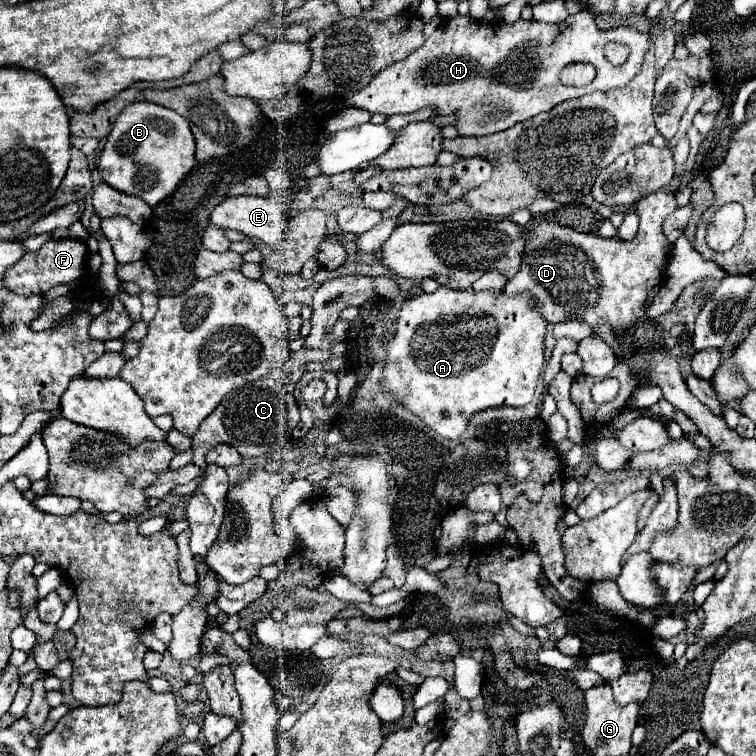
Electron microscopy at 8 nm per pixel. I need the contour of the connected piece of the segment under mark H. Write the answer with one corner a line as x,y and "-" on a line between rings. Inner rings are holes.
580,10
566,18
560,26
556,24
544,24
544,22
526,22
518,20
512,26
504,26
500,22
490,24
478,24
476,20
468,16
454,16
440,22
436,32
420,46
416,52
410,52
404,60
390,64
382,72
378,72
370,84
364,88
344,96
346,106
368,110
370,114
410,114
422,108
436,108
440,116
454,116
456,118
456,130
460,136
486,136
500,130
506,130
514,126
516,122
528,120
540,112
548,112
556,104
572,98
580,98
584,94
592,94
596,90
610,90
610,88
622,88
626,86
636,72
640,70
640,64
644,60
644,54
650,46
650,34
642,34
634,28
612,28
612,30
600,30
596,26
596,18
588,10
-
608,42
626,44
630,48
628,60
622,66
610,66
604,58
604,46
-
568,64
592,64
596,68
596,78
592,84
584,88
568,88
560,82
560,72

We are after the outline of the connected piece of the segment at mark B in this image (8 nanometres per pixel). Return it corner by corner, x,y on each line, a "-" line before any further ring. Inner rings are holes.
136,100
118,116
102,150
98,170
102,180
112,188
138,196
154,206
176,190
194,164
194,136
188,122
170,108

